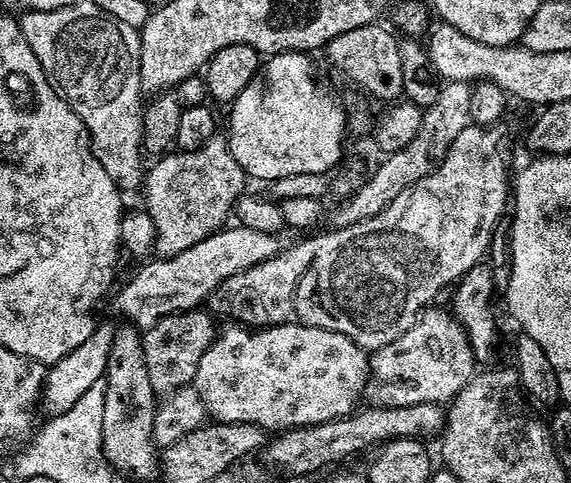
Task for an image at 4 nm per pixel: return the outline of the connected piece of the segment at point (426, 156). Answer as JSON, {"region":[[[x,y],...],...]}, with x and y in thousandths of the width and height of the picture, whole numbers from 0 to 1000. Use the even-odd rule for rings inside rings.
{"region":[[[790,166],[767,180],[767,201],[762,211],[741,224],[739,251],[727,286],[713,296],[702,311],[694,311],[673,325],[660,350],[644,358],[643,371],[627,385],[618,400],[595,416],[592,431],[583,439],[583,472],[606,472],[630,455],[650,451],[664,443],[664,435],[676,431],[706,393],[727,385],[748,360],[755,360],[776,335],[783,311],[790,311],[790,294],[811,277],[825,251],[821,244],[821,213],[825,211],[827,180],[813,166]]]}

